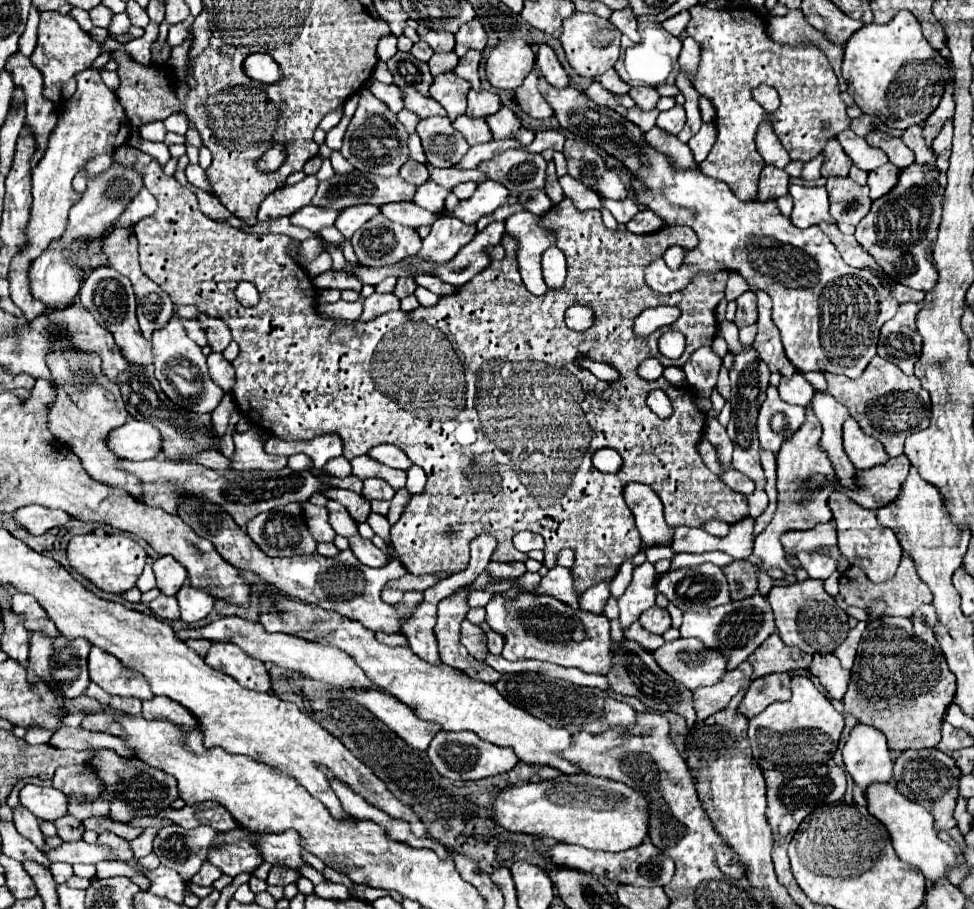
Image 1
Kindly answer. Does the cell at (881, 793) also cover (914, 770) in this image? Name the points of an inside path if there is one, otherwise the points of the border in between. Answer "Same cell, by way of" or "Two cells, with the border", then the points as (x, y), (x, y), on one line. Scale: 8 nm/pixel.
Two cells, with the border (892, 782), (905, 798), (921, 804), (933, 815), (934, 825), (938, 831)

